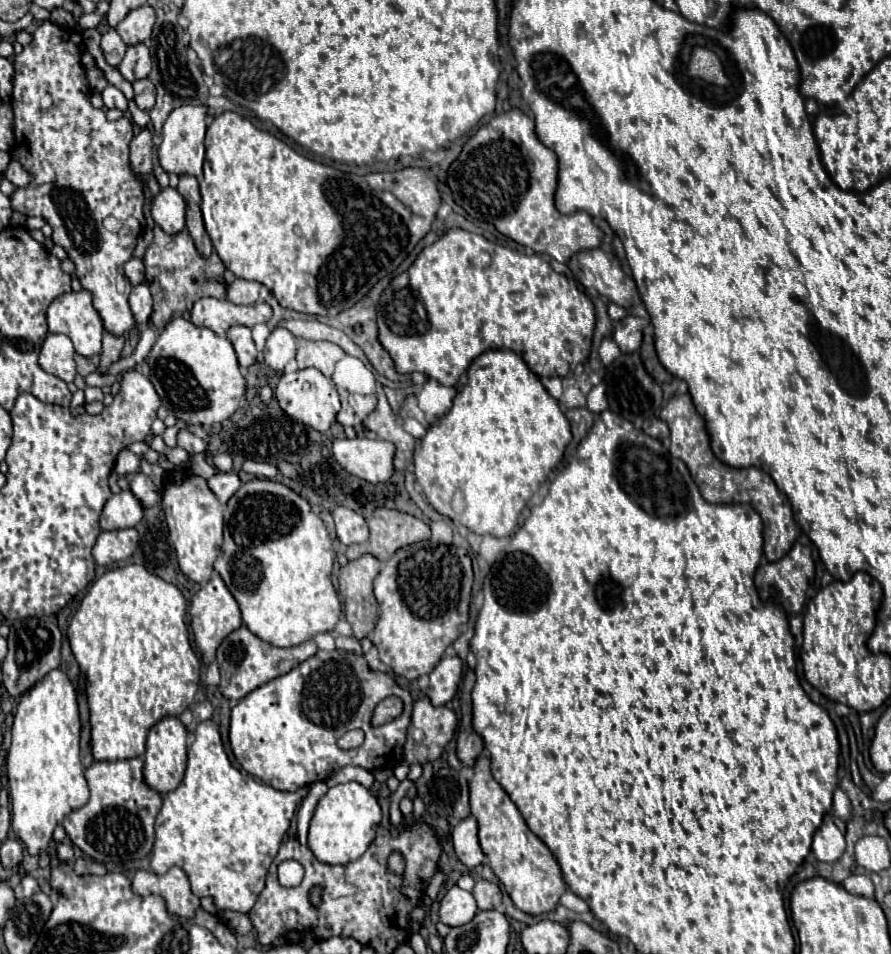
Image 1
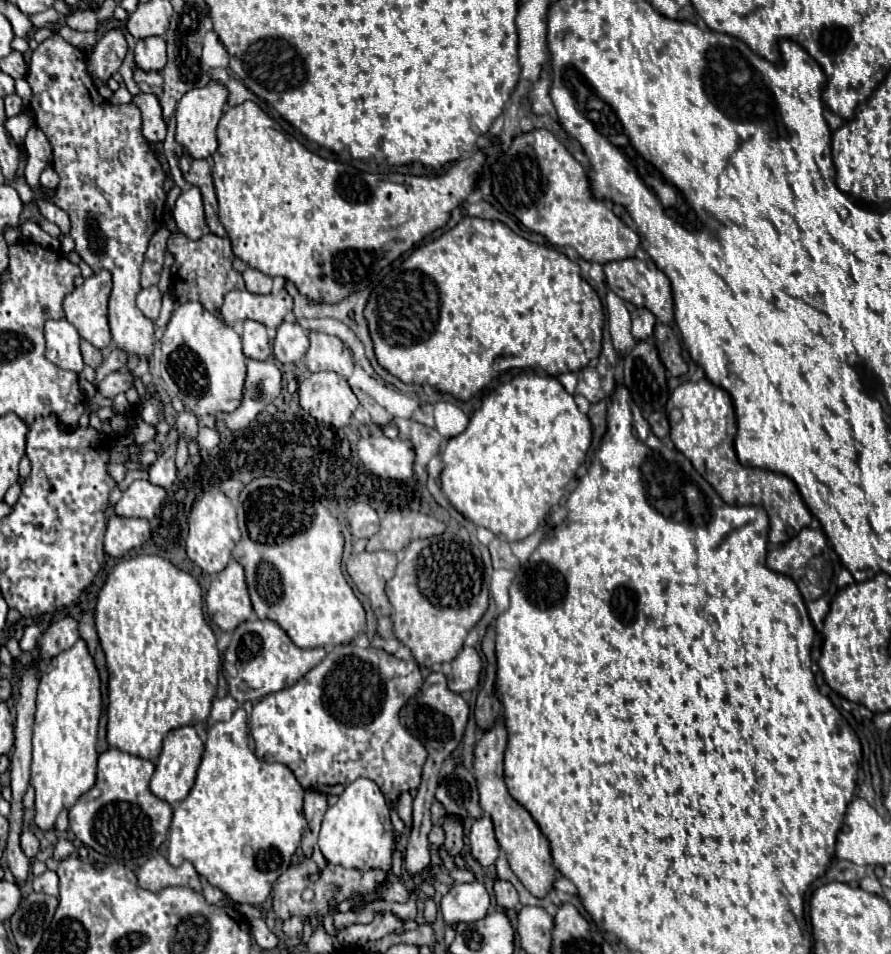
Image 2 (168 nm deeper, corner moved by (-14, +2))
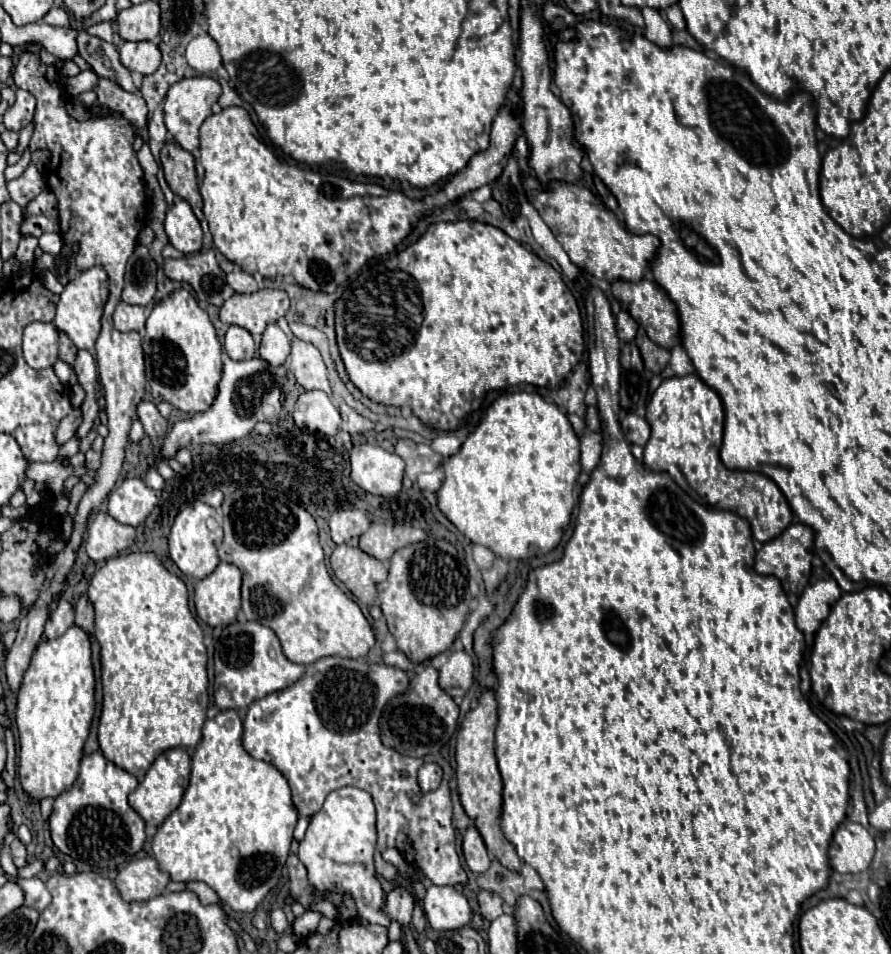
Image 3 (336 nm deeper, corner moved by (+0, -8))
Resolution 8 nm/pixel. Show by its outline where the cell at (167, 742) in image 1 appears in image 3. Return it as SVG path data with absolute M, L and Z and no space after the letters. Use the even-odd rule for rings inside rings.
M170 749L170 751L162 753L152 763L144 781L136 787L136 791L132 791L128 795L128 803L142 817L146 827L160 827L164 823L164 819L180 805L182 795L188 787L188 777L190 777L190 757L188 757L188 753L184 749Z

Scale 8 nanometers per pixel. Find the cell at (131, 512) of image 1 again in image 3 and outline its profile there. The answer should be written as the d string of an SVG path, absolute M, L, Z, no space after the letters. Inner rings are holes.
M130 477L108 495L108 511L120 523L138 527L152 513L158 499L160 491L150 489L142 477Z

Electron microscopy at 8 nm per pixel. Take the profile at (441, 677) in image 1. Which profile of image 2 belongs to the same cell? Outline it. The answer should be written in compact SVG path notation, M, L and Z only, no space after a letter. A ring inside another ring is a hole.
M464 647L452 661L452 673L448 675L448 689L454 693L472 691L480 679L482 661L474 647Z

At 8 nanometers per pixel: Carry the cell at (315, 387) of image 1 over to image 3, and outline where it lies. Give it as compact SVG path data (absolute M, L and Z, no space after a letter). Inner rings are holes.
M306 391L296 401L294 423L300 429L308 429L312 433L318 431L326 437L332 437L338 431L340 413L324 391Z

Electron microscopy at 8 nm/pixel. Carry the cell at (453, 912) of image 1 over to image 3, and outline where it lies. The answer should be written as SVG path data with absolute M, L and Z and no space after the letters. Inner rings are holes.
M428 885L422 899L422 909L426 913L428 925L436 931L460 929L472 919L472 909L466 897L454 887Z

